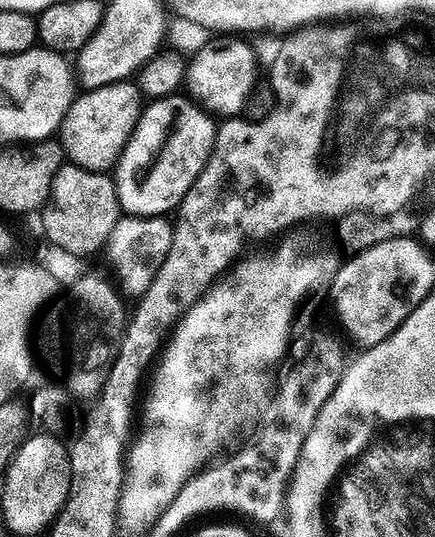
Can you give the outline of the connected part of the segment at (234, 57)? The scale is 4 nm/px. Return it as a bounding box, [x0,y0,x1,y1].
[184,37,258,117]

